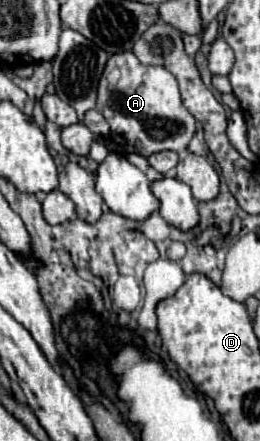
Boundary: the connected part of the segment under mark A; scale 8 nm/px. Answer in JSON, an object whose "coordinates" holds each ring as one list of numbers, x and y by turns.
{"coordinates":[[116,53,108,59,104,75,98,85,96,111,100,111,110,125,108,141,120,145,124,149,124,153,138,153,142,157,150,157,152,153,158,153,158,151,184,153,190,139,196,133,196,119,184,107,184,103,180,99,180,91,176,87,176,79,172,79,172,73,166,71,164,67,142,65,134,53]]}

